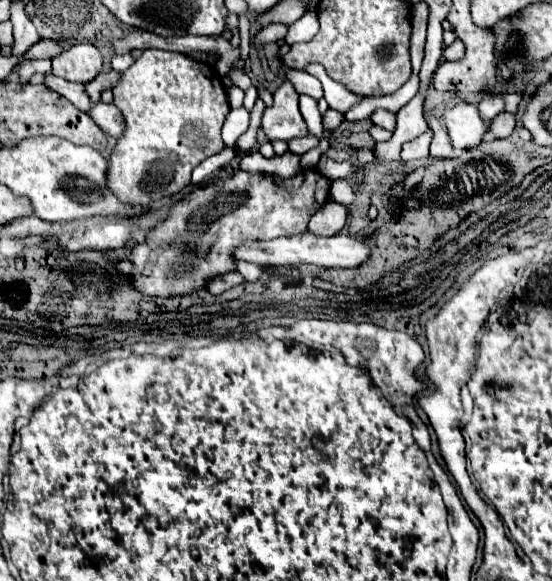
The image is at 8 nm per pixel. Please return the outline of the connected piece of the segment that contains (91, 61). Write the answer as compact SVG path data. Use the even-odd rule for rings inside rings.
M73 44L65 52L53 58L53 74L71 80L71 82L89 82L93 80L103 66L101 52L89 44Z

